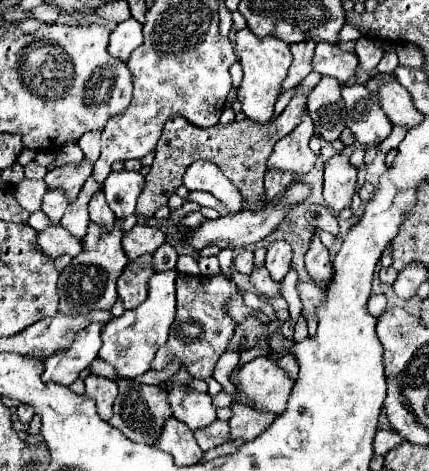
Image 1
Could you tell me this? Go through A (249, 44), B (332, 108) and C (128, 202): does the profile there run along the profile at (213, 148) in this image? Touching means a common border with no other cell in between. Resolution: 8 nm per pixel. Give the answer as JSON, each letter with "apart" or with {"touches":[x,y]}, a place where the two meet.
{"A":{"touches":[258,122]},"B":{"touches":[306,98]},"C":{"touches":[140,195]}}

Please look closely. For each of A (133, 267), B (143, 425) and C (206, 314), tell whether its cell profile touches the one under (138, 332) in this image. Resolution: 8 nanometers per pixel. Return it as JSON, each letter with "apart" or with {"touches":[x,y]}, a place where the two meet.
{"A":{"touches":[145,296]},"B":{"touches":[126,377]},"C":{"touches":[171,322]}}

